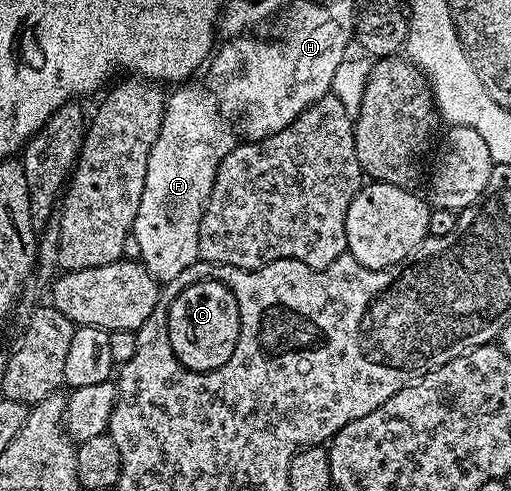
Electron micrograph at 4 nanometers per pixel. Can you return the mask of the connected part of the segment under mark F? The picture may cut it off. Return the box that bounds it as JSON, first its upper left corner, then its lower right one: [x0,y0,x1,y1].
[132,84,232,284]

